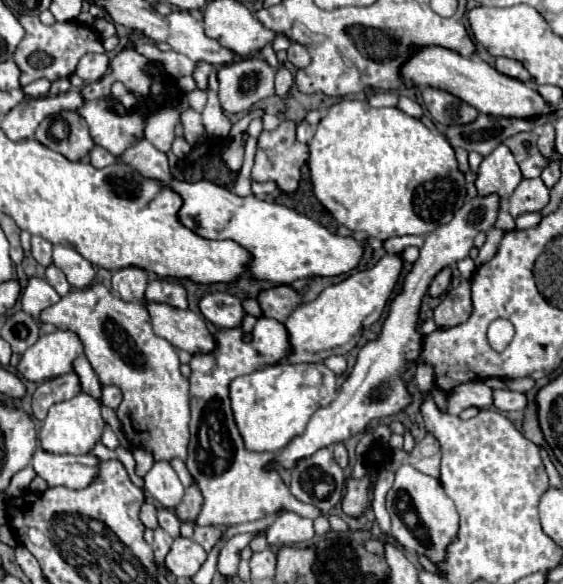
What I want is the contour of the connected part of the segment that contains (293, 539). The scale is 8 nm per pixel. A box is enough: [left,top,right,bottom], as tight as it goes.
[267,513,315,545]

